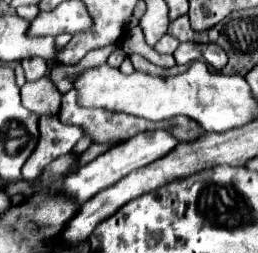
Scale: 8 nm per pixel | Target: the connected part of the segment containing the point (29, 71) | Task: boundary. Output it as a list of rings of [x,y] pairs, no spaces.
[[[22,61],[24,75],[28,81],[38,81],[44,77],[44,65],[42,61]]]

